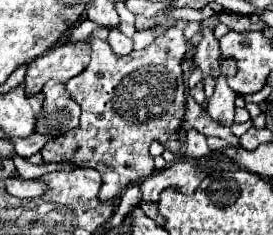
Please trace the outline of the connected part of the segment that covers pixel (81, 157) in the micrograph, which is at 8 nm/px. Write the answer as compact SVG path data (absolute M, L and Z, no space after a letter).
M177 20L175 26L157 36L147 48L133 50L127 56L113 54L105 40L89 38L89 66L65 84L71 98L81 106L81 126L43 146L43 160L71 162L97 170L103 180L99 198L101 202L109 202L129 184L153 174L153 157L149 154L153 140L163 142L167 150L179 154L181 140L175 130L185 110L183 60L187 42L183 30L187 24L187 20Z

